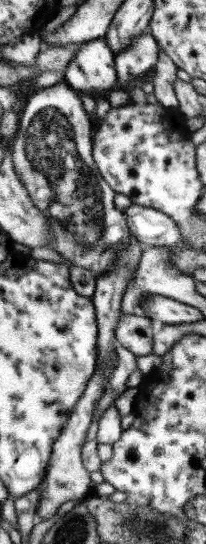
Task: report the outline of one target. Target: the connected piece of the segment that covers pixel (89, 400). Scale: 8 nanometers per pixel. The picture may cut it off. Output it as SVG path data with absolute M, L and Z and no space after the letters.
M98 363L97 371L87 383L84 393L78 399L76 406L73 408L72 414L62 428L61 434L52 446L52 453L47 465L46 478L39 485L38 490L42 489L42 499L40 500L35 512L34 523L44 521L52 517L62 503L70 501L70 499L85 499L91 494L94 483L90 480L90 472L84 467L81 451L82 444L86 439L86 433L90 423L93 420L94 409L100 397L104 393L107 377L105 377L105 369Z

